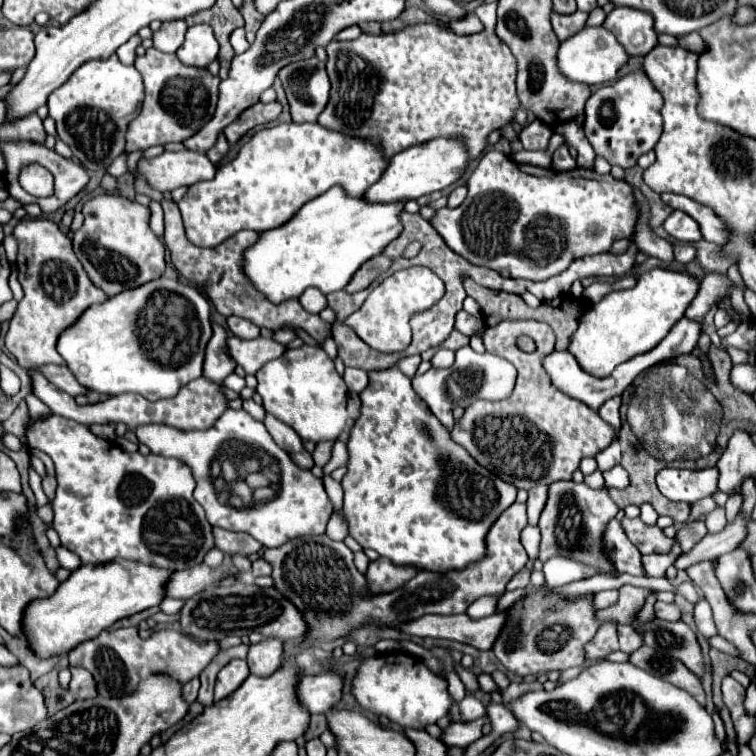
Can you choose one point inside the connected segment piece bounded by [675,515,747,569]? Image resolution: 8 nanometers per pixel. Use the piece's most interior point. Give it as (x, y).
(710, 547)

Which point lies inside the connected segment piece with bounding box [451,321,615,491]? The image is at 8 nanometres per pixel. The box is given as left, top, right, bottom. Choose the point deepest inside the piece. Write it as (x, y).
(538, 436)

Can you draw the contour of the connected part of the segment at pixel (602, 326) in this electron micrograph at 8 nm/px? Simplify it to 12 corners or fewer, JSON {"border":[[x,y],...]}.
{"border":[[665,269],[589,305],[567,351],[589,375],[651,351],[699,281]]}

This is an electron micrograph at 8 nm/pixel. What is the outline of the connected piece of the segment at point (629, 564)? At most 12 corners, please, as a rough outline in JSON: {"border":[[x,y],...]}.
{"border":[[613,519],[603,535],[619,573],[641,575],[639,549]]}

